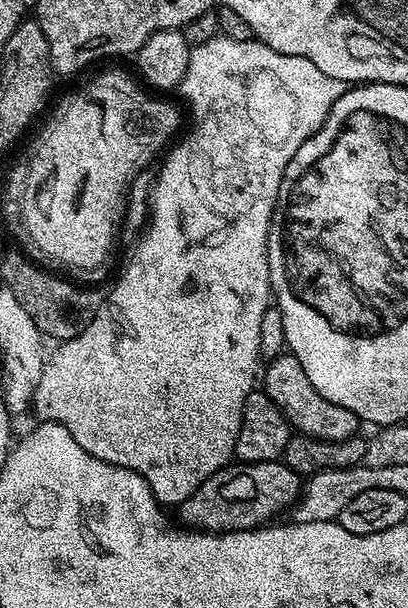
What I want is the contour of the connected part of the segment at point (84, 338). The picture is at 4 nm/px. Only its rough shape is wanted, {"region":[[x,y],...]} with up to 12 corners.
{"region":[[193,47],[194,127],[33,413],[159,503],[234,458],[282,177],[343,82]]}

